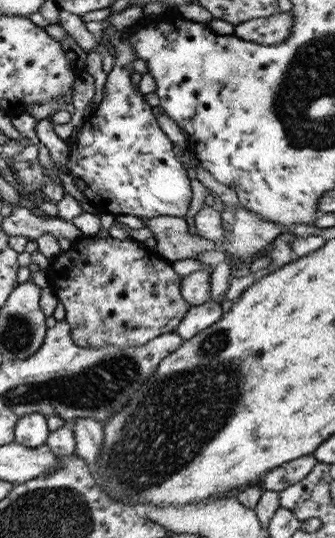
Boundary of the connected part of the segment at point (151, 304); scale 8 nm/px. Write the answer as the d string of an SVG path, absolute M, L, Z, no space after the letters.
M110 236L76 238L68 250L49 262L45 271L58 304L64 308L64 320L71 329L71 342L82 348L140 346L160 334L174 332L189 308L180 294L181 276L172 268L172 262L160 258L155 250L130 237L123 240Z

